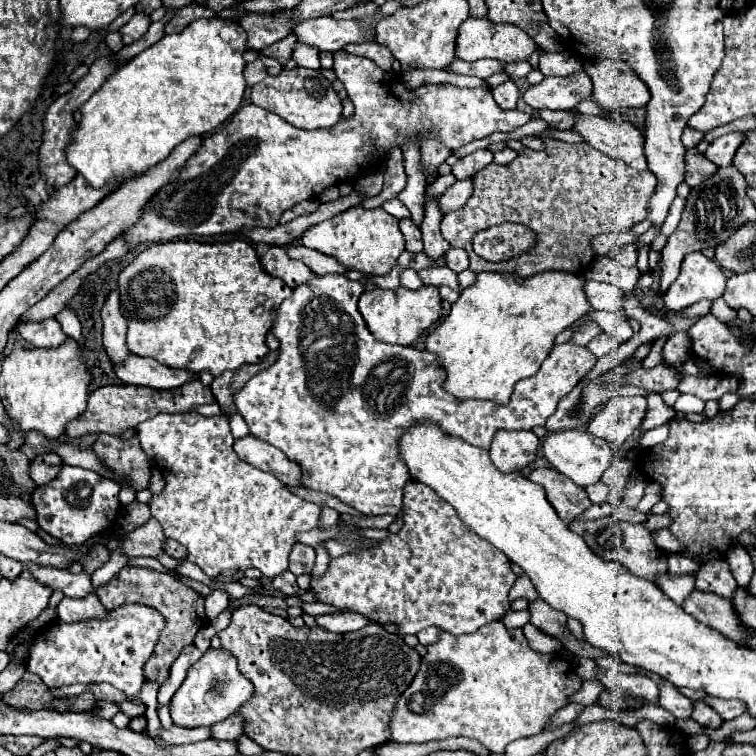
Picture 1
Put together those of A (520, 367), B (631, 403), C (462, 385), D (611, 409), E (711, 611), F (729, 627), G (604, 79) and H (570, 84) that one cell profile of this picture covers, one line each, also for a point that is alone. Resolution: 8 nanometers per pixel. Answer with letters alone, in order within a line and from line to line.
A C
B D
E F
G
H

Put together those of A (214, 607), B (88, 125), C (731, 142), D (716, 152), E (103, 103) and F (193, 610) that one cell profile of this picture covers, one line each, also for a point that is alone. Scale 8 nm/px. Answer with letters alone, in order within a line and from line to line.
A
B E
C D
F

